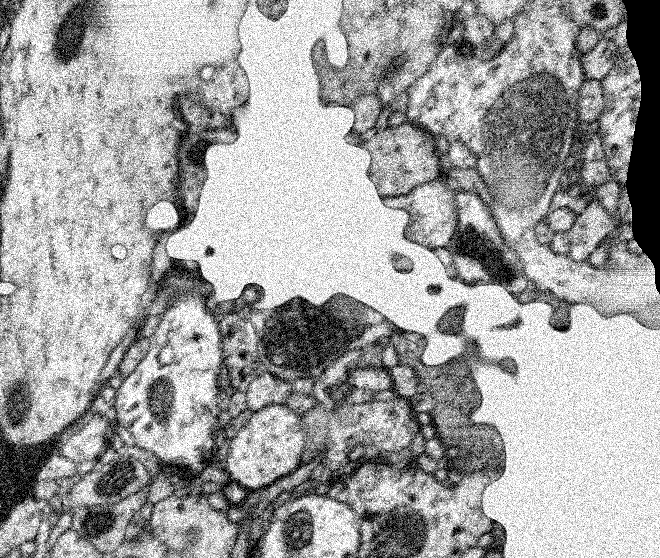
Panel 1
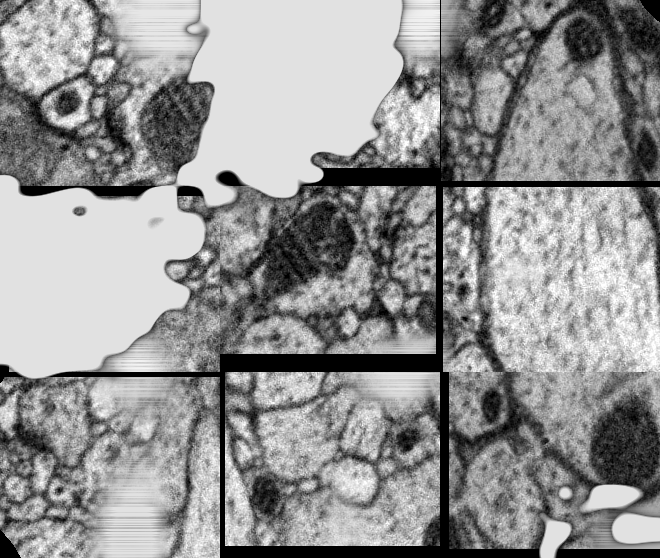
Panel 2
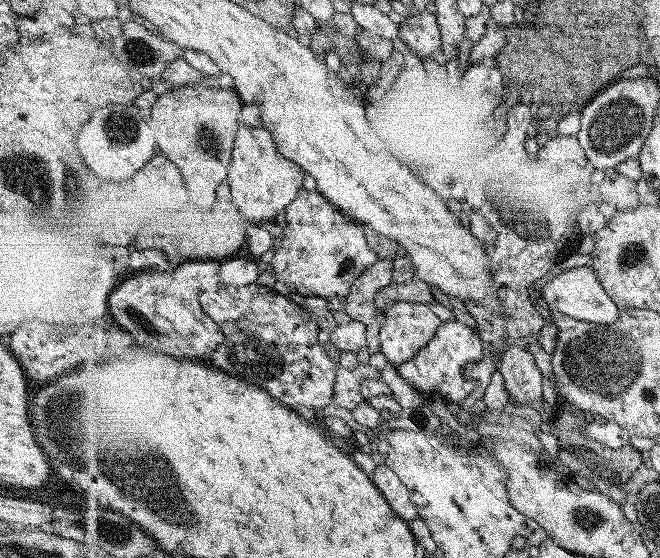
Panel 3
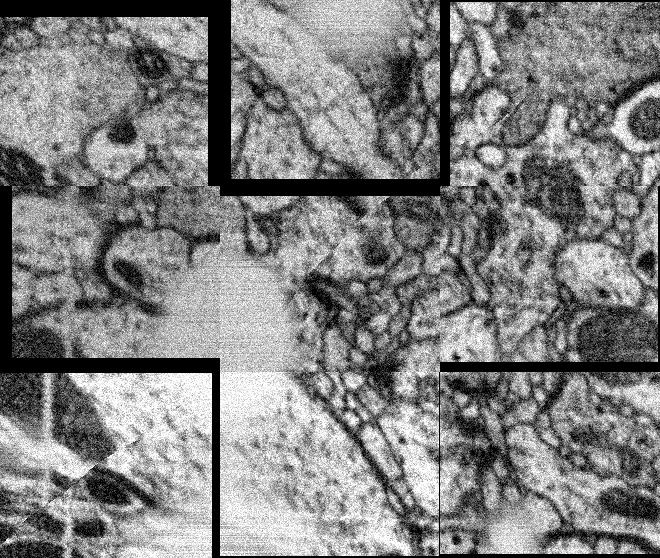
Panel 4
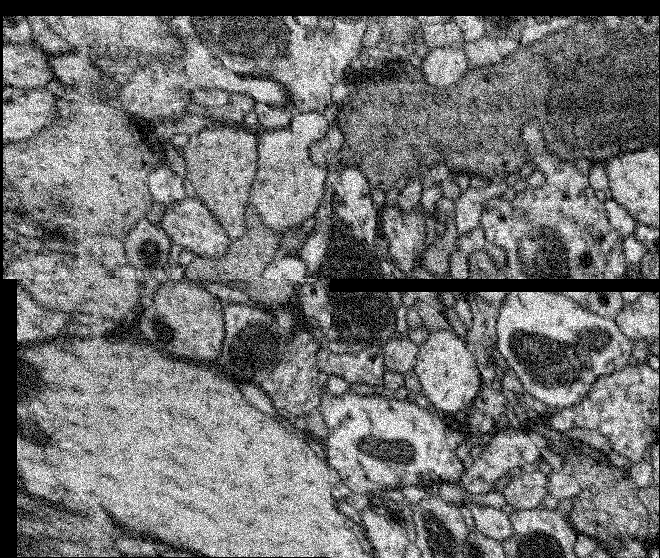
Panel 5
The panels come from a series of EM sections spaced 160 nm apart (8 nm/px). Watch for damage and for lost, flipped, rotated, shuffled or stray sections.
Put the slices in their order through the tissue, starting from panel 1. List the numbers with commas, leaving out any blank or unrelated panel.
1, 5, 2, 4, 3

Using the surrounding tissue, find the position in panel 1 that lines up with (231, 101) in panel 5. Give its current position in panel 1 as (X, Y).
(454, 152)

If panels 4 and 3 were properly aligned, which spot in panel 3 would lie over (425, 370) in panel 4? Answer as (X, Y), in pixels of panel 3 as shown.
(406, 378)

